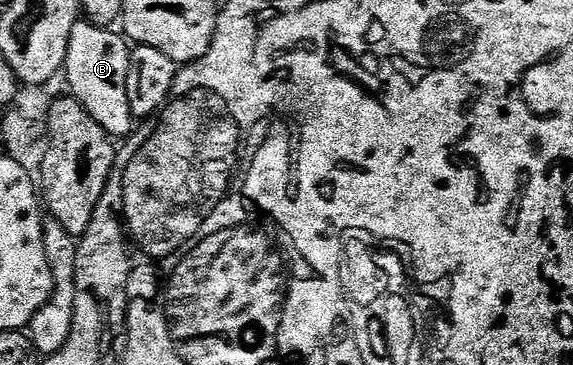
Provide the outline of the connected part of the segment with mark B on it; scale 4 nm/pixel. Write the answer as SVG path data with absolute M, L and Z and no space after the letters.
M87 21L76 23L70 33L70 45L66 49L66 61L62 71L66 76L66 87L71 98L83 105L86 113L90 113L90 117L104 132L113 137L127 137L134 130L130 97L126 97L130 43L123 34L115 35L114 32L115 30L99 27L96 23Z

